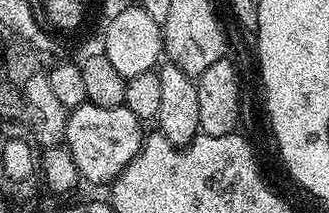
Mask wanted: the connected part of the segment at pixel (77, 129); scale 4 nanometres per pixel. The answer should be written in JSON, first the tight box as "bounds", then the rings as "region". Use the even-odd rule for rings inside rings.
{"bounds":[64,101,143,185],"region":[[[86,101],[69,111],[64,146],[69,148],[71,157],[75,157],[75,165],[86,184],[89,182],[109,185],[140,153],[143,142],[141,127],[142,120],[137,119],[131,109],[124,106],[103,109]]]}

